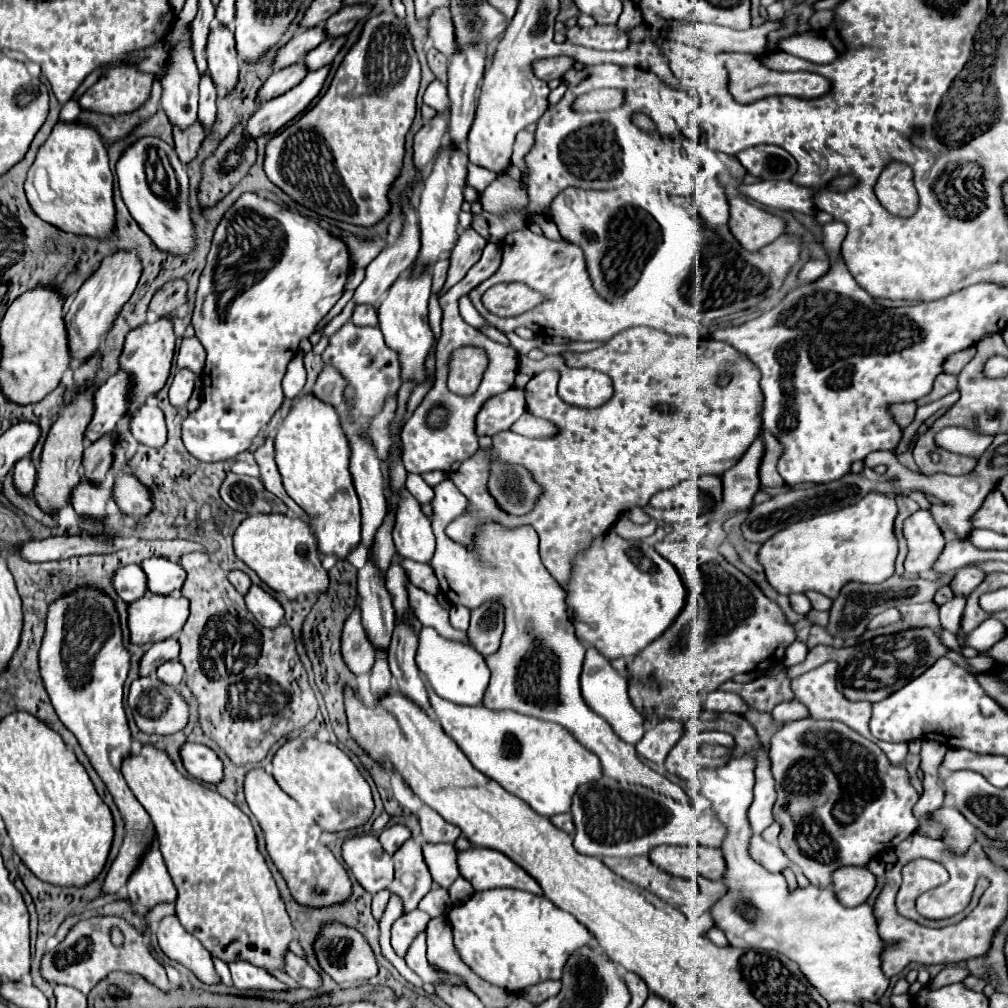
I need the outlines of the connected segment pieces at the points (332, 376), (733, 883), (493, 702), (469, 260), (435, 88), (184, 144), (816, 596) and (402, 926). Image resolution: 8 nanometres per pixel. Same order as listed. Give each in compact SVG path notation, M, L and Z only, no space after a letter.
M326 365L318 375L318 381L314 385L314 395L336 407L344 403L344 385L346 385L344 377L340 377L340 373L332 369L332 365Z
M752 757L730 759L722 767L700 767L696 773L702 795L710 799L718 819L726 825L728 837L722 845L726 859L728 893L712 907L716 927L724 931L730 945L772 949L788 955L800 965L806 979L826 997L828 1003L848 1001L878 1001L888 989L888 977L880 969L880 937L876 933L876 919L872 907L862 903L858 907L844 907L834 891L816 889L814 885L788 893L784 875L770 873L758 865L748 853L748 837L752 829L746 811L752 803L754 789L754 761Z
M442 481L434 487L434 493L434 517L430 517L430 521L436 535L436 551L430 567L438 577L440 589L454 591L444 593L446 599L452 605L476 609L486 599L498 597L506 607L502 645L494 655L486 657L492 677L482 703L490 709L510 709L558 723L600 759L606 777L644 785L674 799L678 795L680 799L680 787L646 767L638 759L634 745L624 743L612 731L608 721L596 715L584 703L580 693L580 671L586 647L576 637L574 623L570 621L564 587L556 583L554 577L550 577L540 561L536 531L532 527L508 531L502 525L488 523L480 527L476 547L466 549L446 535L446 527L466 511L468 499L456 489L452 481Z
M462 231L460 233L456 249L450 255L448 279L446 279L444 287L442 287L442 291L438 293L438 297L444 295L444 291L448 291L450 287L454 287L458 281L464 279L468 269L482 257L484 247L486 247L486 239L482 235L478 235L476 231Z
M438 79L428 85L424 93L424 103L436 109L437 112L444 112L444 109L448 109L448 91Z
M194 123L190 129L180 131L178 127L174 127L174 149L178 159L188 165L192 159L196 159L196 153L204 141L206 133L202 129L200 123Z
M808 591L806 595L808 595L808 599L810 599L812 607L814 607L814 609L818 609L818 611L828 611L828 609L832 607L832 599L824 597L822 593L816 593L816 591Z
M414 909L412 913L406 913L392 923L392 929L390 929L392 931L392 947L400 957L406 955L406 951L408 951L410 943L414 941L416 933L426 929L428 921L430 921L430 917L426 913Z

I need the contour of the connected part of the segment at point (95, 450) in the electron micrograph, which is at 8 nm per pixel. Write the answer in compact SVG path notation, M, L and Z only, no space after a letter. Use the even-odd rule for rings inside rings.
M104 435L100 437L96 443L88 445L84 449L84 477L94 481L94 483L102 483L106 473L112 467L112 449L114 449L116 437L114 435Z

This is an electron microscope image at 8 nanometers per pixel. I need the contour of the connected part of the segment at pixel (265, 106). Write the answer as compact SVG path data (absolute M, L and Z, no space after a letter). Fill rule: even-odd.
M324 65L322 69L308 73L308 77L304 77L304 81L292 87L288 93L262 103L262 107L246 123L248 133L252 137L274 133L276 129L282 129L288 121L292 121L296 115L306 111L312 99L318 97L328 77L328 71L330 71L330 65Z

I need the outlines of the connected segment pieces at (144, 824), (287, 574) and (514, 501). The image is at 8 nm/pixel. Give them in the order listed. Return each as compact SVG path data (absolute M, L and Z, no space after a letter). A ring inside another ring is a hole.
M78 587L48 605L46 631L40 647L40 675L44 687L60 721L76 735L82 751L106 783L126 821L126 839L102 883L104 895L116 893L126 885L130 873L136 869L136 861L148 849L148 841L154 835L148 813L132 795L120 773L120 763L130 753L132 741L122 705L122 687L128 671L130 653L122 641L120 615L112 597L96 587Z
M252 515L240 523L234 533L236 555L258 573L258 577L274 591L296 599L306 593L324 593L328 589L328 571L322 567L322 555L310 527L288 515Z
M490 459L488 493L492 493L500 509L522 517L534 509L542 489L534 481L532 473L522 465L508 465L504 461Z

